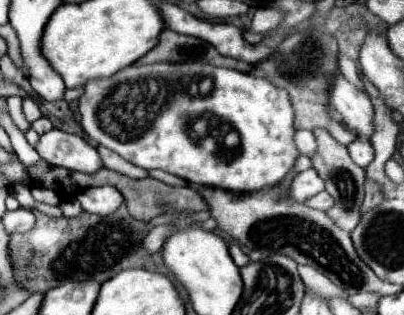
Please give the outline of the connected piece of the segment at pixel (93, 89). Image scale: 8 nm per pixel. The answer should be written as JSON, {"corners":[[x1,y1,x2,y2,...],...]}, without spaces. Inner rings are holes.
{"corners":[[153,63,153,65,129,65,111,75,109,79,93,79,85,85,85,93,79,99,81,125,85,133,99,145,119,153,129,163,141,169,163,169,185,181,209,187,221,187,227,191,249,193,263,187,277,185,293,167,299,157,295,147,295,111,291,97,285,89,275,87,267,79,253,77,241,71,209,67,209,63],[183,77,209,77,211,91,199,97,191,97,183,89,175,89,169,97,169,103,161,107,159,113,159,95,163,79,179,87]]}

